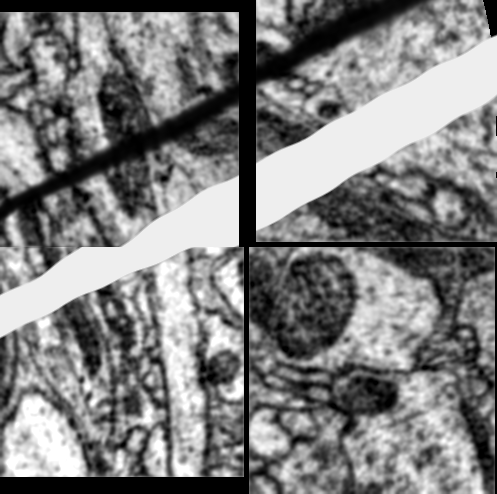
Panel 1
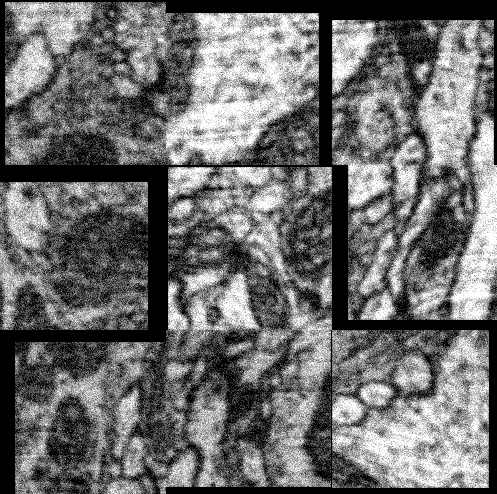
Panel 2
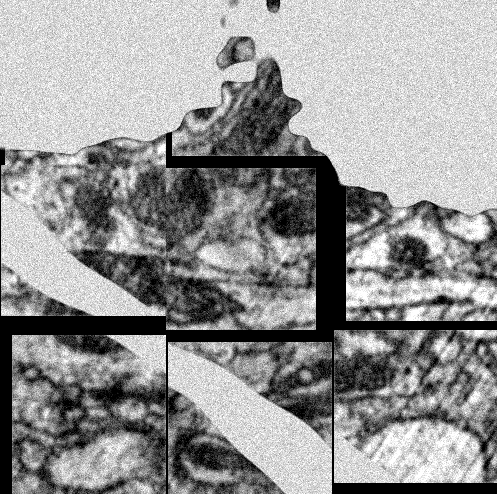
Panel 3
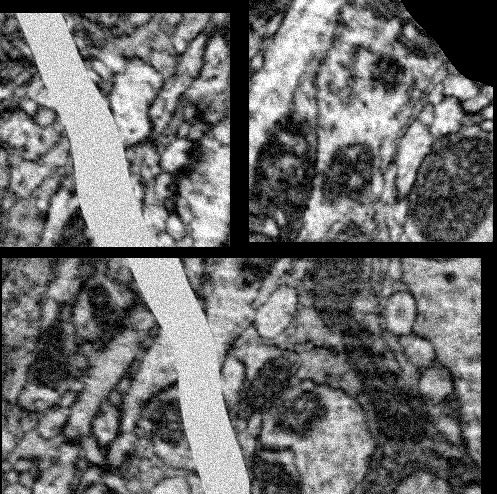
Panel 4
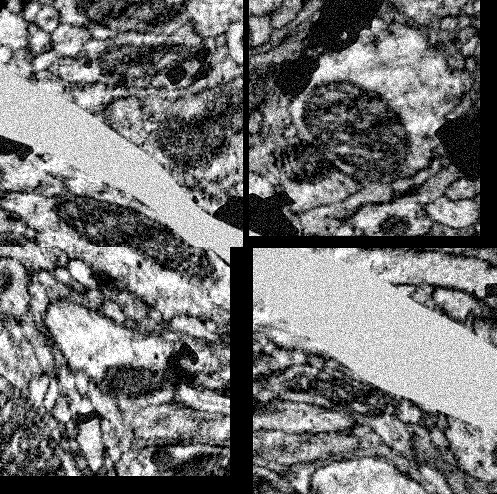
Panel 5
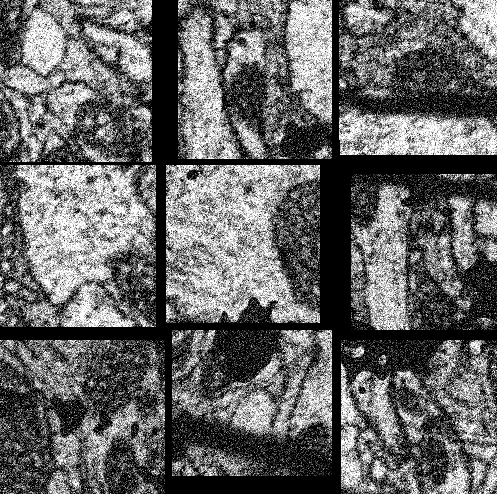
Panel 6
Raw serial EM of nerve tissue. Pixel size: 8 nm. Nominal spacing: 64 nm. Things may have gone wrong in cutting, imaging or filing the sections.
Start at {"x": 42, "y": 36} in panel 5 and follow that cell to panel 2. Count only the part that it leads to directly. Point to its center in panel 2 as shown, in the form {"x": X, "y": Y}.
{"x": 120, "y": 493}

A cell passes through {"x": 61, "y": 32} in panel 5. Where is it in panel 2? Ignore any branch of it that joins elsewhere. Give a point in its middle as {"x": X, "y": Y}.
{"x": 132, "y": 463}

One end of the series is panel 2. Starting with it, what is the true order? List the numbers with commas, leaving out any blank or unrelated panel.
2, 6, 4, 3, 1, 5

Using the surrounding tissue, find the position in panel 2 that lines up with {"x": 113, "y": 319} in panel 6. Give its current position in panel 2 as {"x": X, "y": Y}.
{"x": 16, "y": 63}

